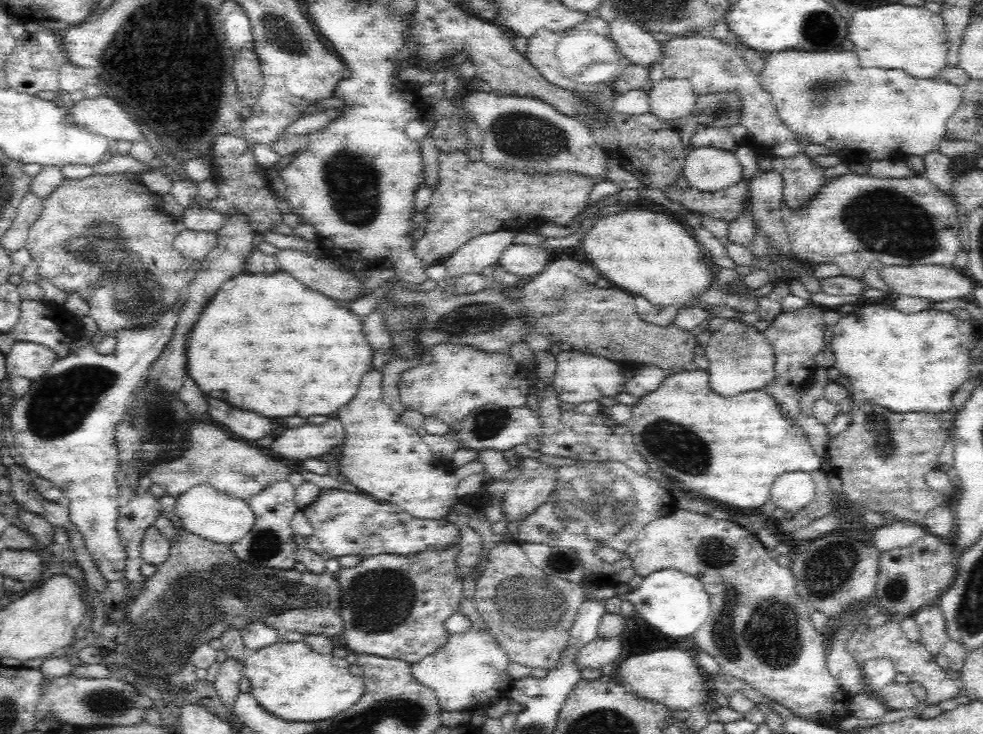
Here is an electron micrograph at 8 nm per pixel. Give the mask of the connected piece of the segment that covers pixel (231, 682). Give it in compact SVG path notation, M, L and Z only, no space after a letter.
M227 658L221 664L216 681L213 684L216 694L220 697L220 701L222 701L222 705L232 713L234 713L234 703L241 693L238 686L240 686L240 680L243 677L244 667L242 663Z

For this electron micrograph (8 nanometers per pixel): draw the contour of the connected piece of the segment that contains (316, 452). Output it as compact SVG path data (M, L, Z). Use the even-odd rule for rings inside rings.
M328 420L322 426L306 424L290 428L272 444L272 452L292 460L317 458L343 444L343 432L344 427L338 420Z

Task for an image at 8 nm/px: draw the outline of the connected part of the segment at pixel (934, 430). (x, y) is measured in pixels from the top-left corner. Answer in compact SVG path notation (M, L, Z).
M864 402L858 406L854 405L847 416L850 417L850 422L848 422L846 430L831 438L824 456L832 473L840 478L843 490L853 504L851 509L844 504L840 504L840 508L838 508L838 511L846 514L848 518L852 518L848 521L863 521L862 510L874 510L877 513L889 510L892 520L921 524L929 510L942 506L946 502L944 494L933 491L926 485L924 474L932 472L939 466L940 454L946 446L948 437L952 436L954 412L898 413L871 402Z

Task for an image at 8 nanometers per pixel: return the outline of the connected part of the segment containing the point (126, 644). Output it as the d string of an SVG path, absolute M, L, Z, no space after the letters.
M182 526L174 527L176 536L169 538L168 558L155 567L154 574L144 580L138 593L128 596L126 602L129 605L124 610L124 618L118 622L117 635L112 641L116 644L116 664L122 668L122 672L129 671L137 677L164 685L162 693L165 694L172 677L176 673L180 674L184 666L188 665L195 648L215 638L221 640L226 629L241 632L249 624L260 621L270 629L299 632L304 636L324 635L334 639L342 634L342 619L338 615L342 592L336 575L269 568L258 564L254 566L240 560L231 545L216 544L188 532Z

